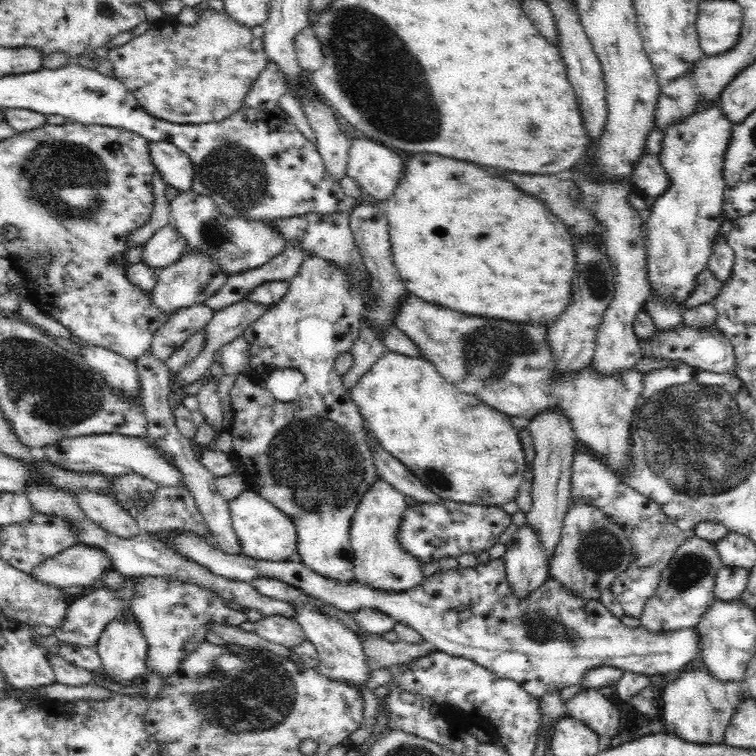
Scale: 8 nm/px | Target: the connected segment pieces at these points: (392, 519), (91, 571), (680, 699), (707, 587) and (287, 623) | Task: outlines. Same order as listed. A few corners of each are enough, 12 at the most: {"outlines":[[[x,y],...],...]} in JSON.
{"outlines":[[[374,476],[350,520],[355,579],[384,591],[422,584],[400,549],[405,496]],[[80,543],[31,575],[61,589],[90,591],[114,568],[98,546]],[[681,669],[662,722],[688,742],[722,744],[748,698],[743,680]],[[687,538],[662,571],[640,626],[697,626],[723,566],[715,544]],[[263,616],[255,631],[268,642],[298,646],[307,639],[293,618]]]}

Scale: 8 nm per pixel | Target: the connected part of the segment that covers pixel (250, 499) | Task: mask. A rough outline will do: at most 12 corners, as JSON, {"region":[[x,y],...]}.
{"region":[[246,490],[229,502],[242,553],[290,561],[295,524]]}

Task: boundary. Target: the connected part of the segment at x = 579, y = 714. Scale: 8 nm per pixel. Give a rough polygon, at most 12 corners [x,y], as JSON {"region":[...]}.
{"region":[[598,689],[564,701],[565,714],[598,736],[618,734],[620,714]]}

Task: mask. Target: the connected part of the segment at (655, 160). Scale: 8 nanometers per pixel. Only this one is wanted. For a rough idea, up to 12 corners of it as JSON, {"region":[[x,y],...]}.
{"region":[[643,153],[632,168],[637,192],[652,200],[668,188],[658,154]]}

